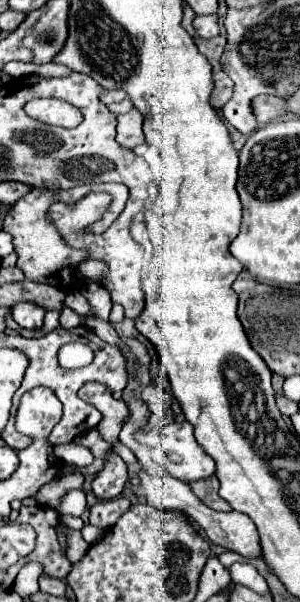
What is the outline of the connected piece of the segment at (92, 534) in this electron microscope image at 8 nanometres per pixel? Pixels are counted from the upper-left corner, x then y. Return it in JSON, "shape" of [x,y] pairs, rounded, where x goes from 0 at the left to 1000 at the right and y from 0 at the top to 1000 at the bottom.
{"shape":[[[283,872],[283,875],[270,879],[270,889],[277,889],[277,895],[303,905],[303,902],[337,899],[337,895],[343,895],[343,889],[350,889],[350,882],[343,882],[343,879],[330,879],[330,875],[317,875],[317,872]]]}

